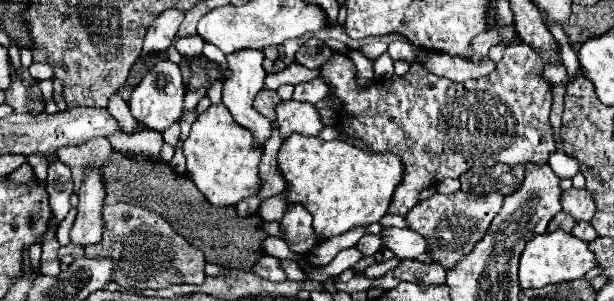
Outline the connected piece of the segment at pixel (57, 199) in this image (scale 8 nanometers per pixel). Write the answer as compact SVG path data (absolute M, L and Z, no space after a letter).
M54 161L48 167L48 179L46 179L46 191L48 191L48 201L50 201L50 211L52 211L52 221L54 225L60 225L60 221L68 215L70 211L70 195L74 193L70 169L62 161Z

